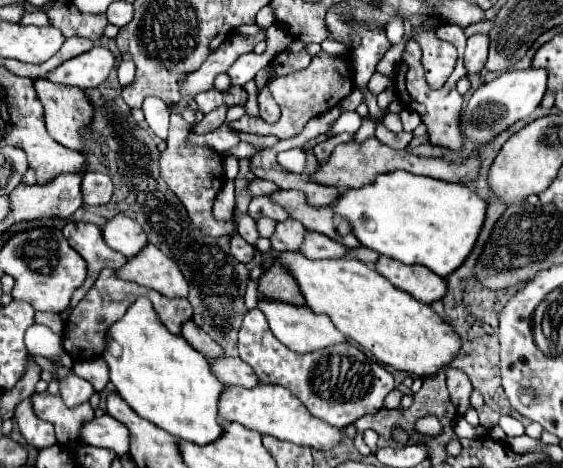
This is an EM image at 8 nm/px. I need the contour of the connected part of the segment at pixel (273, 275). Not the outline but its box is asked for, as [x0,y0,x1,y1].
[258,264,304,306]

